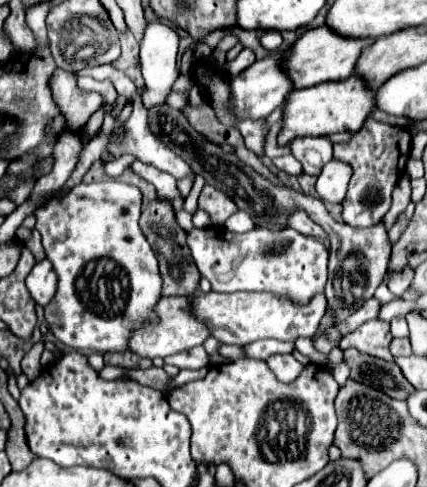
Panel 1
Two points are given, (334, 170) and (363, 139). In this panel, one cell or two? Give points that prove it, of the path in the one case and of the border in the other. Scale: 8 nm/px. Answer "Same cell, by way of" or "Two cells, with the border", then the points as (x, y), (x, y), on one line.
Two cells, with the border (333, 159), (338, 159), (347, 162), (352, 167), (353, 170), (352, 177), (350, 178), (348, 184), (346, 196), (344, 196), (344, 199), (341, 203)

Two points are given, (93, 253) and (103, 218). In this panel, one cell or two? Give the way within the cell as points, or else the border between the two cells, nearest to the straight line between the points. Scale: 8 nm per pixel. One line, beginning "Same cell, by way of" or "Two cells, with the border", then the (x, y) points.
Same cell, by way of (92, 236)

